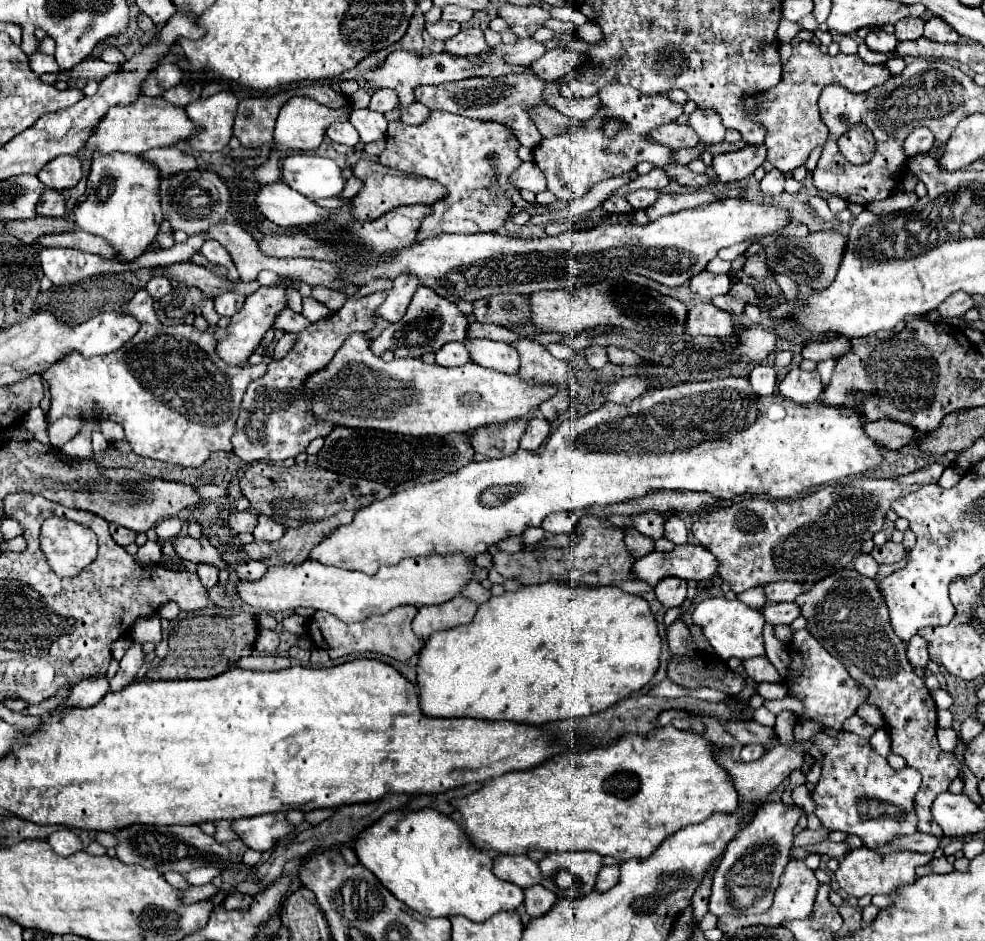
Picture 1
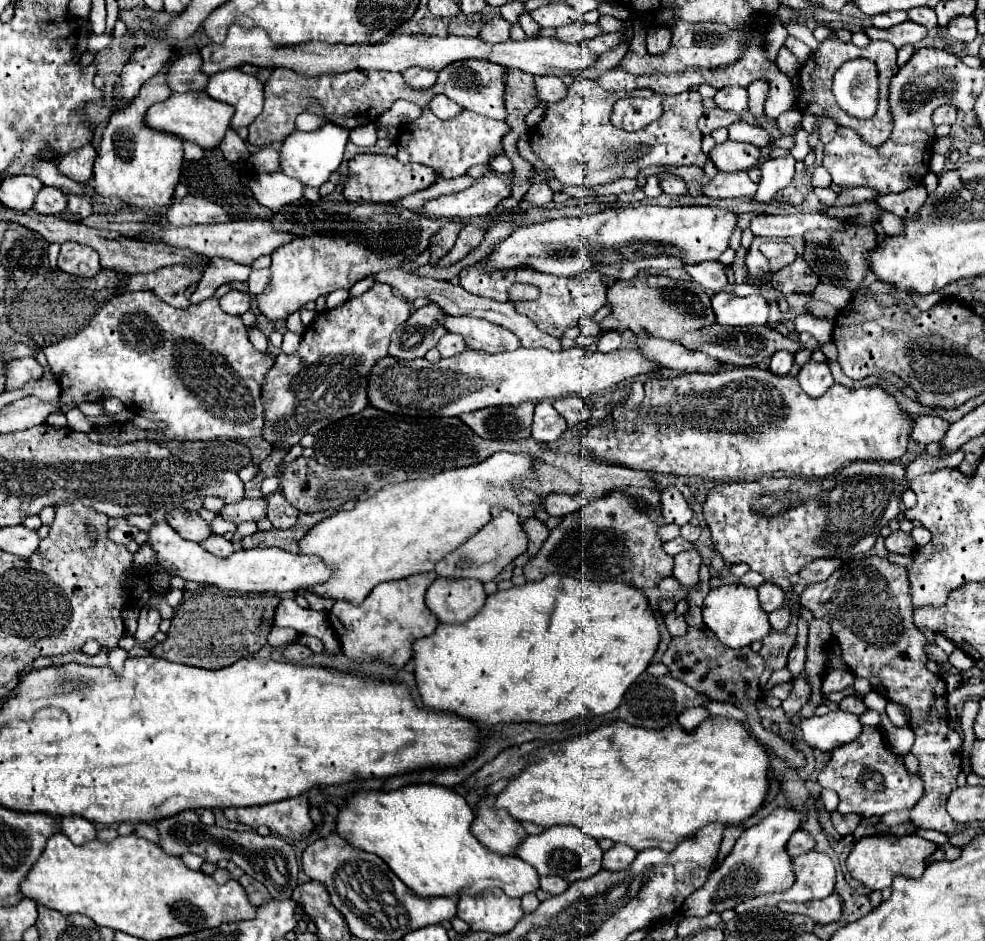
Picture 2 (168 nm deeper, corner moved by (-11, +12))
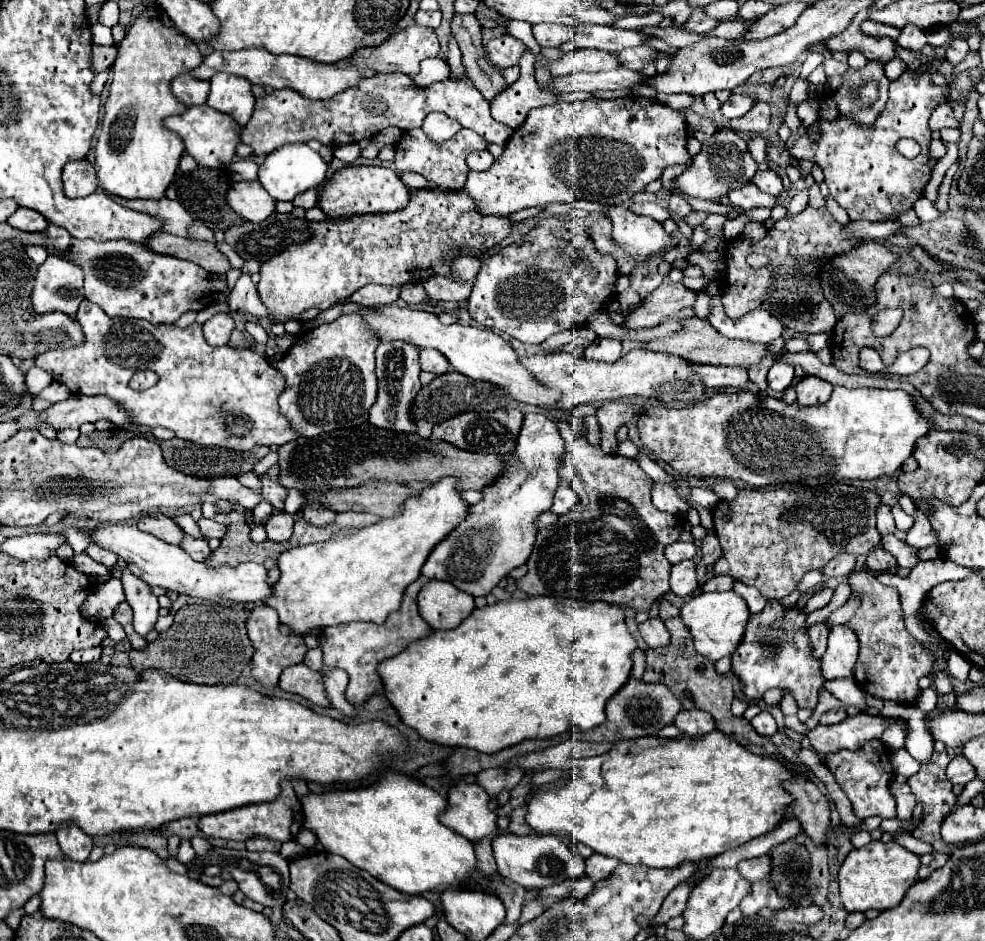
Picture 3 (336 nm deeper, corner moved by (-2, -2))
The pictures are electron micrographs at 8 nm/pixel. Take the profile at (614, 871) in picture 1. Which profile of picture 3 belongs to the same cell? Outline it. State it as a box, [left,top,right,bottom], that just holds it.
[586,853,620,881]

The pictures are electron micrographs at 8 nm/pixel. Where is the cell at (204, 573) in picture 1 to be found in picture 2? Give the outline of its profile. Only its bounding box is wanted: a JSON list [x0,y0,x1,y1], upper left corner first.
[201,535,233,557]

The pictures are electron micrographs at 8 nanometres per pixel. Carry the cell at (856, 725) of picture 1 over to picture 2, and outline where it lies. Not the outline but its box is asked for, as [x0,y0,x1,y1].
[839,695,867,715]

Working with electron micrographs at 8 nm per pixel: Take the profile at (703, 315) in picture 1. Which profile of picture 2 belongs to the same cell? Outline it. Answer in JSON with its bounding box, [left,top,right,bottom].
[711,293,769,327]

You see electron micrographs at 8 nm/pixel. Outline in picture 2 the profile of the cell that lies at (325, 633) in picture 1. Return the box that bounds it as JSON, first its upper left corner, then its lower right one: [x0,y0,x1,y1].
[329,573,439,667]

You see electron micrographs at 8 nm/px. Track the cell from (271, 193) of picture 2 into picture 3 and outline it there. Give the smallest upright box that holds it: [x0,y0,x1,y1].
[226,181,276,223]

